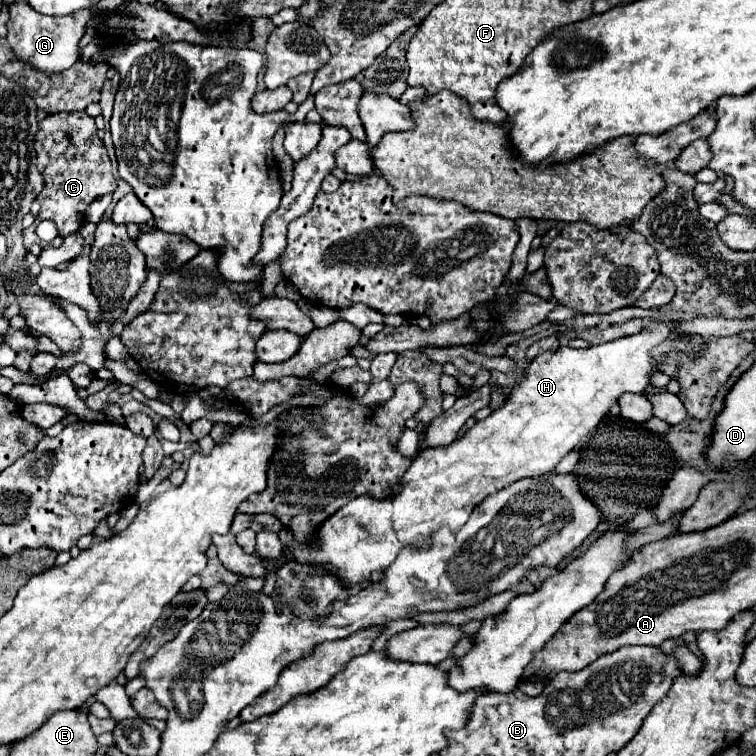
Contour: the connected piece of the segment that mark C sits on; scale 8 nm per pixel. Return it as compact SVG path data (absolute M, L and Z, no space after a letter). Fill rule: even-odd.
M56 113L48 115L40 121L40 129L36 133L36 159L40 173L46 179L46 185L42 193L38 195L40 201L40 213L36 217L36 223L28 229L24 229L24 247L28 249L32 243L38 243L42 247L60 247L66 235L76 233L84 225L84 213L88 205L106 193L114 193L116 179L112 175L112 165L106 153L106 147L98 139L94 118L86 113ZM52 219L58 229L60 237L56 237L50 243L44 243L36 235L36 227L40 221Z

